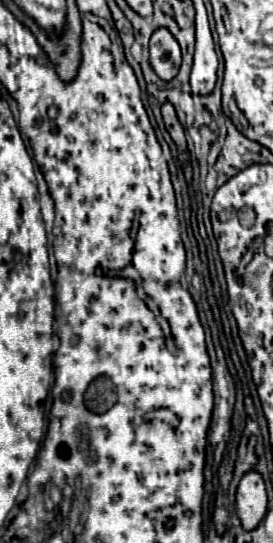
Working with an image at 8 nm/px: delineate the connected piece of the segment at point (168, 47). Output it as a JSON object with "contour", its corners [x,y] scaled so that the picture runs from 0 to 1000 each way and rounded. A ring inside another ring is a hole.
{"contour":[[[571,53],[549,72],[549,120],[571,138],[623,149],[652,138],[659,120],[659,83],[615,53]]]}

